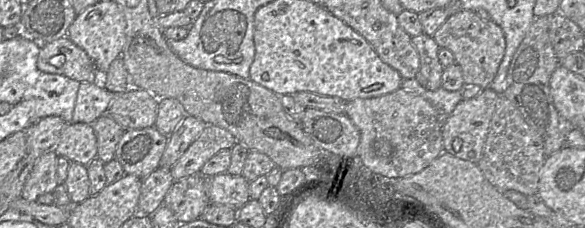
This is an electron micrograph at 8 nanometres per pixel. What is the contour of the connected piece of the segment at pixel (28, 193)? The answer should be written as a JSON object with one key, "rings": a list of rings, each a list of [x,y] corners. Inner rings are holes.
{"rings":[[[55,150],[43,153],[36,163],[24,185],[22,198],[27,201],[36,201],[37,198],[54,191],[58,186],[57,157]]]}

